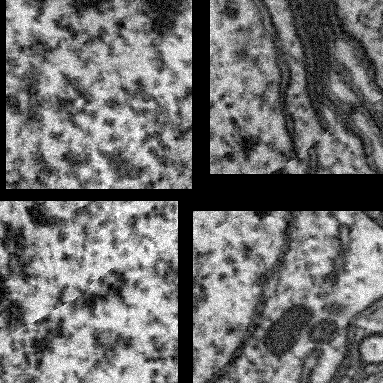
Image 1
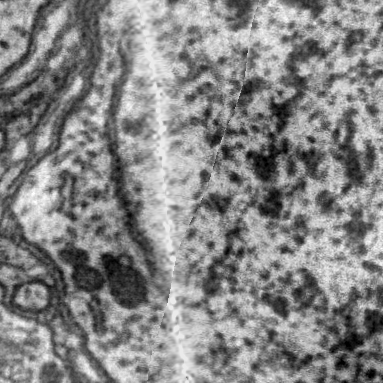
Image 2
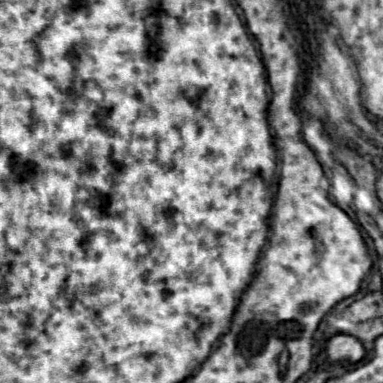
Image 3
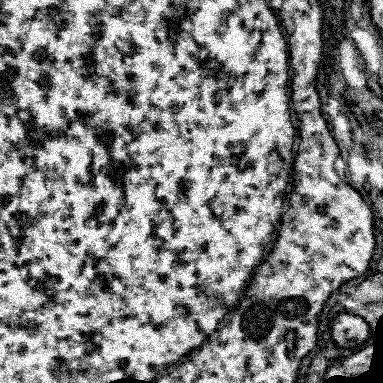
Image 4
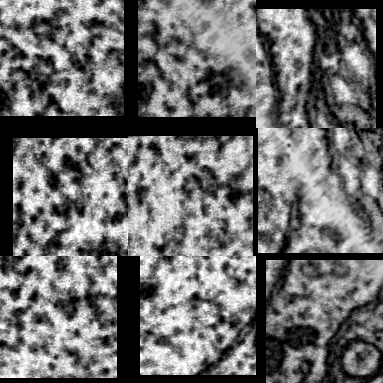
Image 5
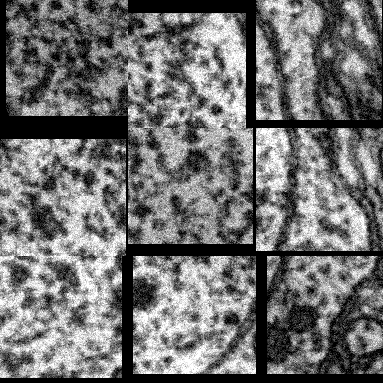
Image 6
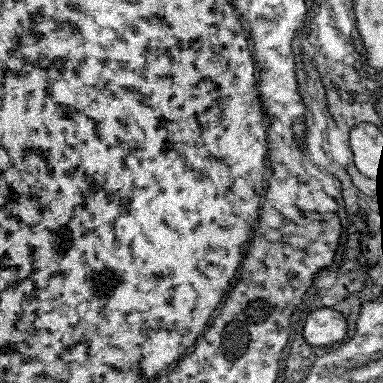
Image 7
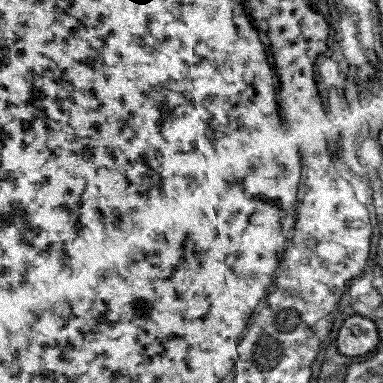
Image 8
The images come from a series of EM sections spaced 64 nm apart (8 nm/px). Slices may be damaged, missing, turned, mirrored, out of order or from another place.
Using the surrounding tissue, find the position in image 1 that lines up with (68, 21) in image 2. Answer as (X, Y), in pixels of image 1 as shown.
(340, 53)

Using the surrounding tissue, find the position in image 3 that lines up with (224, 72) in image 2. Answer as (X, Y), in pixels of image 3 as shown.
(166, 102)

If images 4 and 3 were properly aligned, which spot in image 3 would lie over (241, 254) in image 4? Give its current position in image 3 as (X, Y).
(230, 281)

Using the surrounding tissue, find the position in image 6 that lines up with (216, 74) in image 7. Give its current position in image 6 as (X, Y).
(234, 108)

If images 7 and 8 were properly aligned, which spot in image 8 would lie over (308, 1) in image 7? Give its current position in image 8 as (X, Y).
(327, 17)

